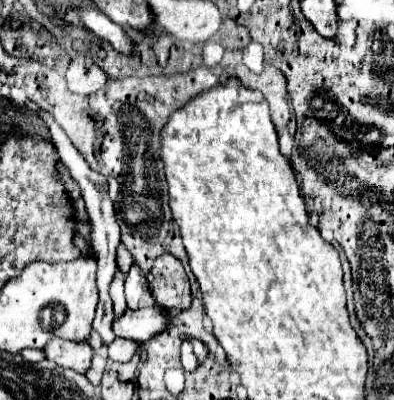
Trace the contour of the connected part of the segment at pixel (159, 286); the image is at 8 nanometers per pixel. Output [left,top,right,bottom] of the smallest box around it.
[150,253,190,311]

